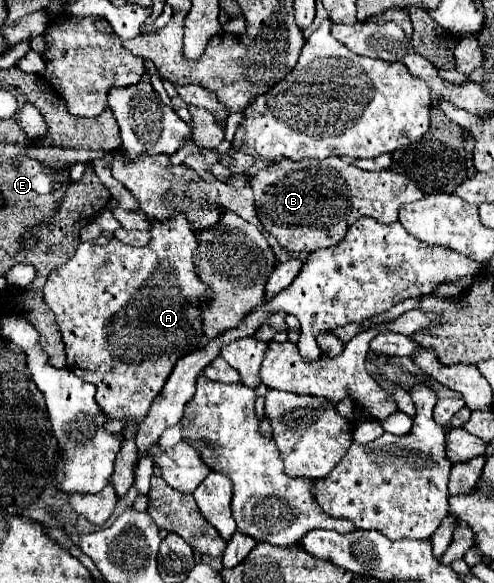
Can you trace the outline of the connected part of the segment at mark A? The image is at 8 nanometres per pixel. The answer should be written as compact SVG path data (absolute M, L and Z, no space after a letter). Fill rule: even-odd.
M177 213L167 221L153 221L151 217L149 221L151 221L149 245L131 247L119 243L119 239L111 239L105 247L79 243L75 257L71 257L71 261L55 269L43 287L45 303L57 315L57 323L63 333L67 369L73 371L79 379L93 383L97 387L95 401L107 415L107 419L125 421L123 445L121 451L117 453L115 471L111 475L111 483L119 497L123 497L133 483L133 465L137 457L135 447L137 425L147 415L155 395L161 393L177 359L181 359L187 351L197 349L203 337L199 299L207 287L199 281L193 269L191 259L197 245L189 221L187 217L183 217L183 213Z

